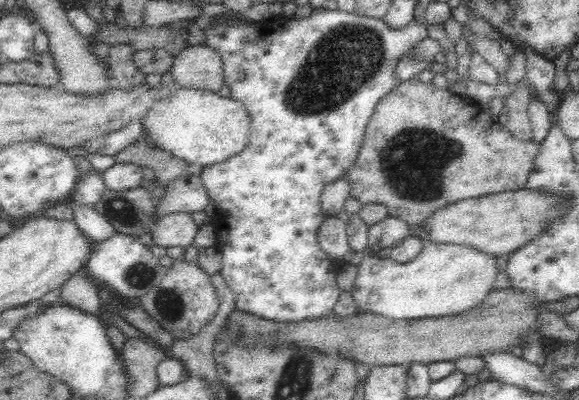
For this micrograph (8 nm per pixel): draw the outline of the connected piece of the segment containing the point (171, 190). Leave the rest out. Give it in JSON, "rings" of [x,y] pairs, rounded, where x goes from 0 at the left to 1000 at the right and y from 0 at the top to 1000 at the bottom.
{"rings":[[[325,430],[290,458],[283,495],[269,505],[273,543],[297,530],[366,530],[370,510],[351,463],[347,438]]]}

